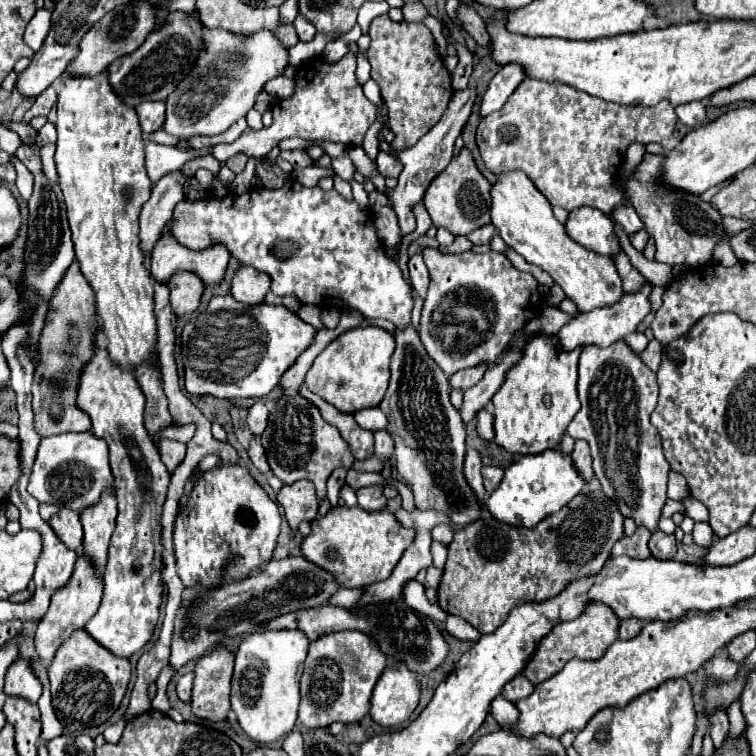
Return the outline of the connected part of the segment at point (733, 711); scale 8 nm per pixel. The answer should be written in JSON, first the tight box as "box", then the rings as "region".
{"box":[728,699,746,737],"region":[[[738,699],[732,703],[732,707],[728,707],[728,719],[730,719],[730,737],[738,737],[744,731],[744,725],[746,725]]]}

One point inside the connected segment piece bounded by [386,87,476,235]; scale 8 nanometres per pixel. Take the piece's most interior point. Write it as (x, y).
(424, 161)

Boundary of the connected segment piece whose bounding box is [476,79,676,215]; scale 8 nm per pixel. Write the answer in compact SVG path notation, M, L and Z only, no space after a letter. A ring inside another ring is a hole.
M524 79L516 87L516 93L508 97L502 109L490 113L480 121L476 143L486 167L492 173L500 175L500 173L510 173L512 169L522 169L552 205L558 205L566 211L574 211L578 207L594 207L608 215L612 207L618 205L624 197L616 183L618 165L622 163L620 147L628 147L632 141L640 141L644 145L652 141L662 143L662 139L672 135L674 125L676 125L676 113L668 101L662 101L656 107L620 105L620 103L608 103L604 99L588 97L586 93L580 93L562 83Z

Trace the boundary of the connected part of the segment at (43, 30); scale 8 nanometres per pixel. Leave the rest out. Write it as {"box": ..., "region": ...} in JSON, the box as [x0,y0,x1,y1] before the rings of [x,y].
{"box":[24,9,50,51],"region":[[[38,9],[36,15],[30,19],[26,33],[24,33],[26,45],[30,45],[34,51],[38,51],[48,35],[48,31],[50,31],[50,11]]]}

